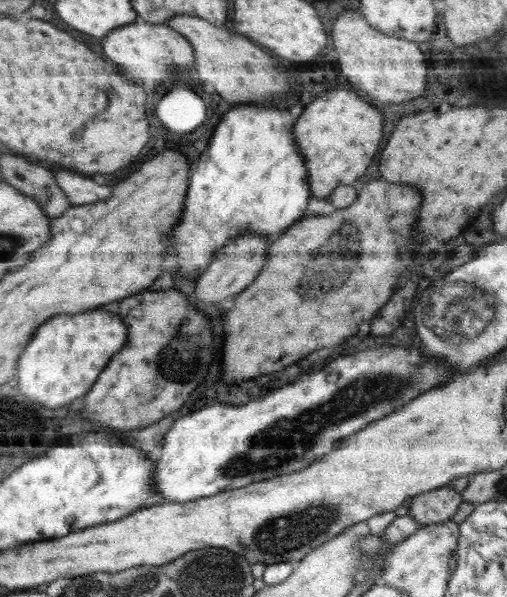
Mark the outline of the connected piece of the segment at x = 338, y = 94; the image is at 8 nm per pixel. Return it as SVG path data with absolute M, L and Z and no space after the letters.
M330 90L310 106L294 126L294 138L308 168L310 196L325 200L337 186L350 185L370 166L382 140L382 116L348 90Z

